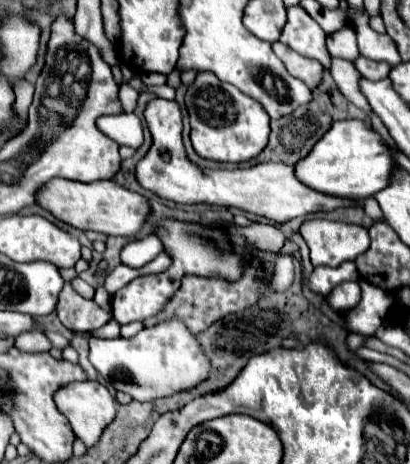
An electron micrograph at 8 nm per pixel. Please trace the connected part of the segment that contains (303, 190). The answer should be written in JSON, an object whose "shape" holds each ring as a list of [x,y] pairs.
{"shape":[[[155,99],[145,109],[145,119],[153,135],[149,153],[137,165],[137,181],[163,199],[177,203],[209,203],[221,207],[237,207],[253,215],[271,219],[273,223],[287,223],[295,217],[305,217],[317,211],[335,211],[339,207],[357,207],[361,201],[341,199],[319,193],[303,185],[295,177],[295,169],[285,163],[259,163],[249,169],[213,169],[205,171],[195,167],[187,157],[181,141],[181,109],[175,101]]]}

